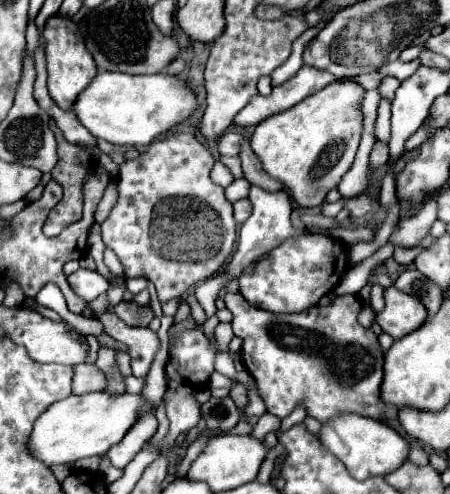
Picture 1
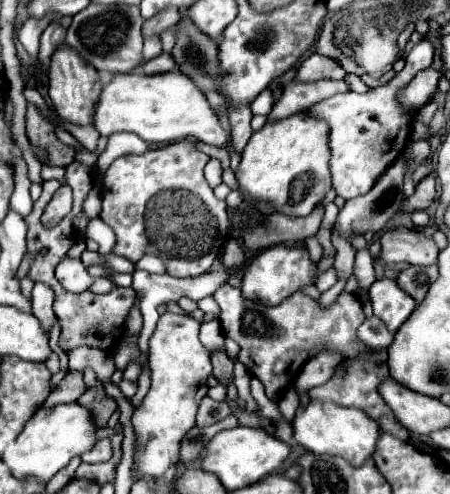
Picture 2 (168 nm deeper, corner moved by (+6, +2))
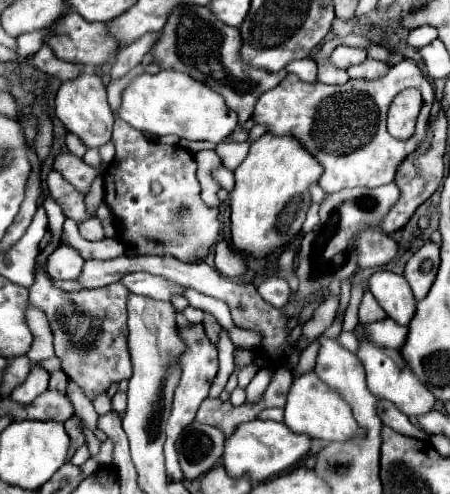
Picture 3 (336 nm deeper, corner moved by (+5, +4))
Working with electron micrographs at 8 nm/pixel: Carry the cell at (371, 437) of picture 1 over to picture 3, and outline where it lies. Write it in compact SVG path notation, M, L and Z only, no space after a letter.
M305 373L299 379L293 381L291 391L287 395L285 405L285 421L283 421L293 433L309 435L311 439L323 439L323 441L351 441L363 437L363 429L355 423L351 415L351 407L341 399L337 391L327 387L319 381L315 373Z

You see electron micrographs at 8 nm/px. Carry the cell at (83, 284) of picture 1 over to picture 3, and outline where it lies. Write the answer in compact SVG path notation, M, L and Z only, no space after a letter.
M59 245L51 257L47 257L47 273L51 271L53 279L65 279L65 281L75 281L81 275L83 269L83 257L79 255L77 249L69 247L69 245Z

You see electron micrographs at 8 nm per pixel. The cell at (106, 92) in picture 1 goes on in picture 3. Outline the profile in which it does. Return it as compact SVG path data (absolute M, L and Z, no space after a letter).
M159 71L157 75L143 73L135 77L123 91L121 105L115 115L139 131L147 131L157 137L177 135L189 141L221 143L237 127L235 111L225 105L219 93L179 71Z

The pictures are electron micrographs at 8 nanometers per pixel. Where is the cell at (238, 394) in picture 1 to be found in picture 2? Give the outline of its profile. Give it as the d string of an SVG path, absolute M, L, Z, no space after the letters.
M214 349L212 351L212 367L214 367L214 375L222 385L228 385L232 381L232 369L234 363L230 361L230 357L226 355L224 349Z

